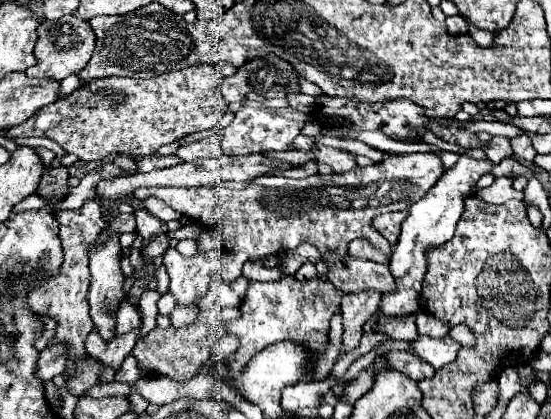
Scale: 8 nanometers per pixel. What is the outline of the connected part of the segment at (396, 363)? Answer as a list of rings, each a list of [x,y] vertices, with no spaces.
[[[388,351],[388,353],[384,353],[384,357],[386,357],[386,369],[398,369],[414,381],[420,381],[420,379],[434,375],[434,367],[412,353]]]

